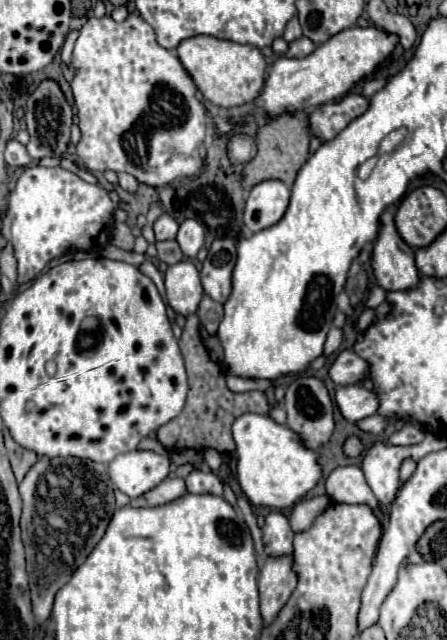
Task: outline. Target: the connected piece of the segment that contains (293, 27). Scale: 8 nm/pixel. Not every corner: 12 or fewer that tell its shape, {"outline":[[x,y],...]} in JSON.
{"outline":[[292,17],[282,37],[288,43],[302,37],[298,17]]}

